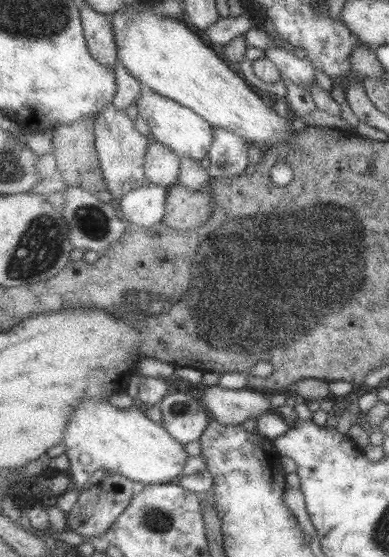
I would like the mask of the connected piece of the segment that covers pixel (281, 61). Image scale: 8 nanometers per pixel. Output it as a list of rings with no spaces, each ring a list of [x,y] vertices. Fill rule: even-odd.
[[[271,47],[265,50],[266,56],[273,60],[282,78],[309,88],[315,83],[315,75],[312,62],[307,58],[298,58],[292,52],[282,47]]]

